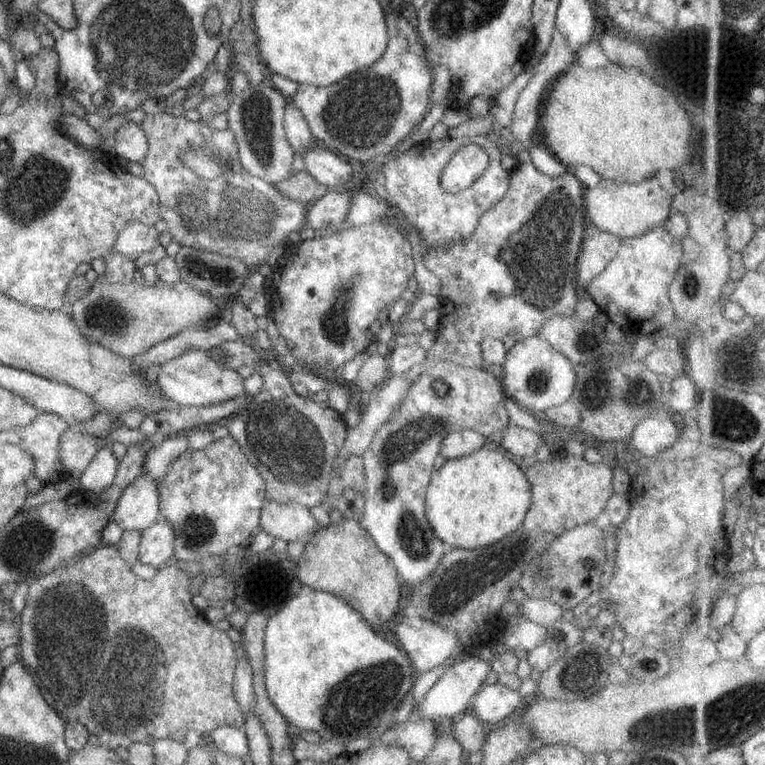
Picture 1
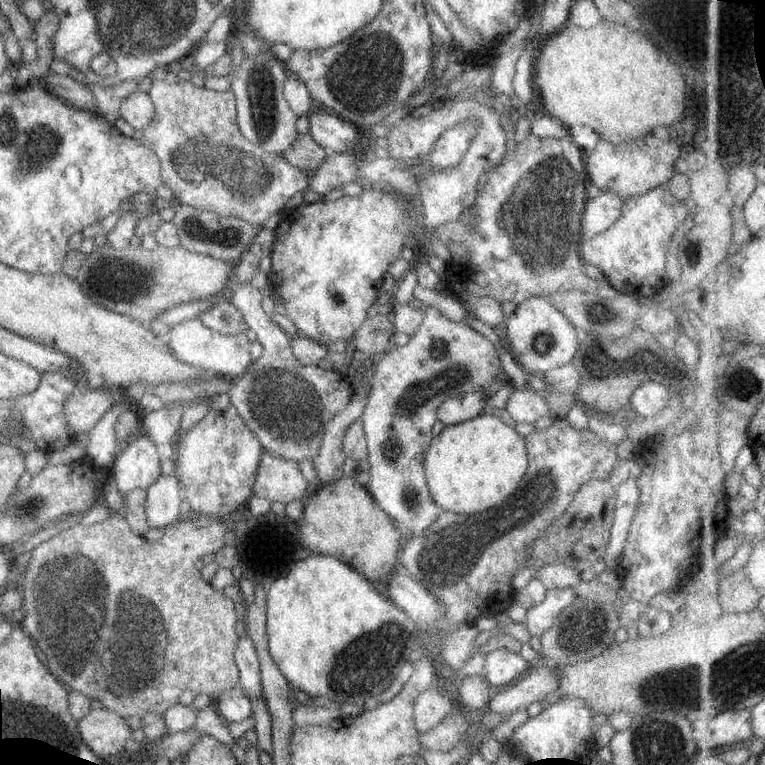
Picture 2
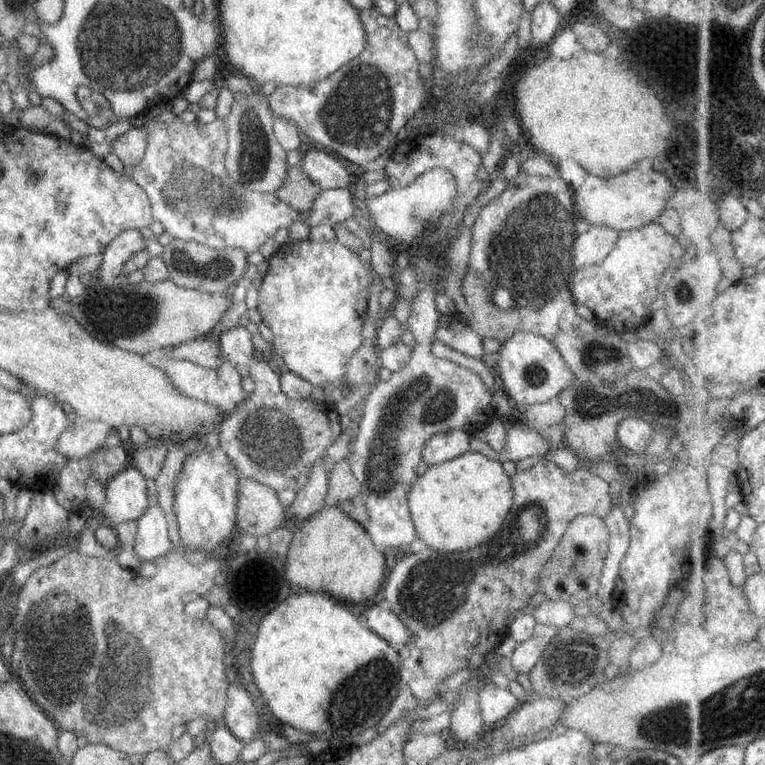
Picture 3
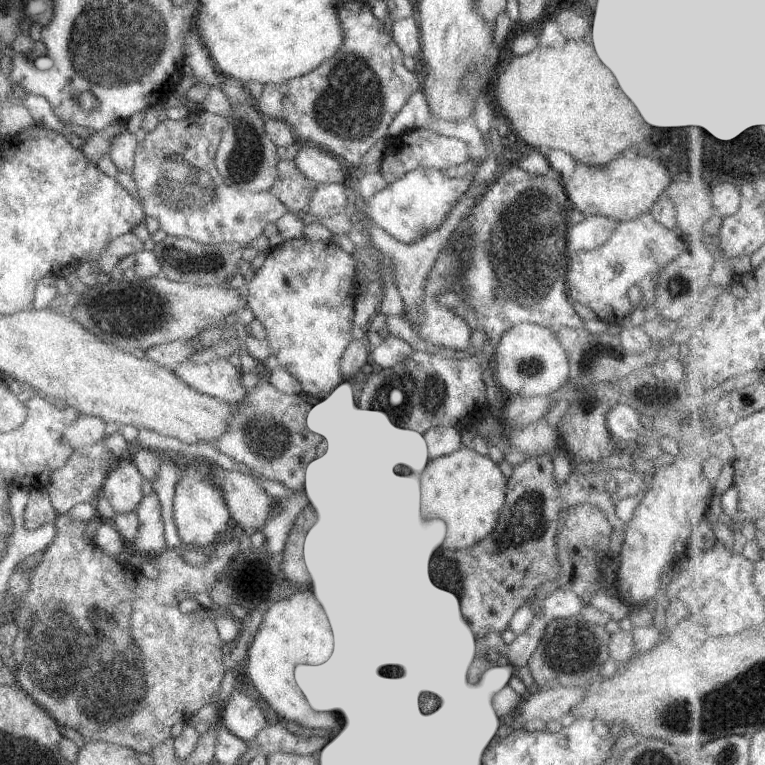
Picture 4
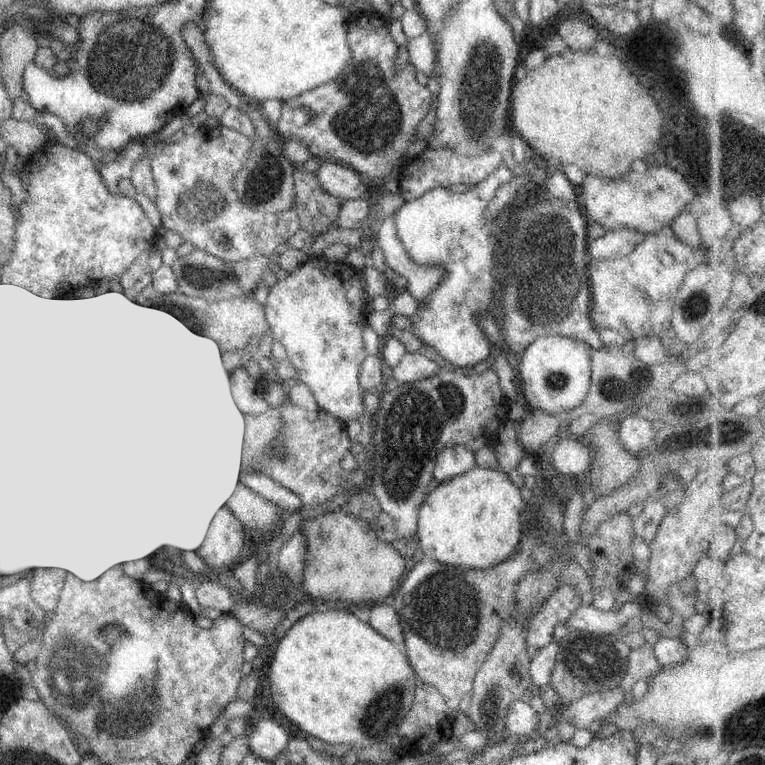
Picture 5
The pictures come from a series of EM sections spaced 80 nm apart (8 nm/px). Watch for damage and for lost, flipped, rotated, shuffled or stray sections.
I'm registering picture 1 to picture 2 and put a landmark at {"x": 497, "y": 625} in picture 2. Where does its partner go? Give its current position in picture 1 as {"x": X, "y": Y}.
{"x": 492, "y": 662}

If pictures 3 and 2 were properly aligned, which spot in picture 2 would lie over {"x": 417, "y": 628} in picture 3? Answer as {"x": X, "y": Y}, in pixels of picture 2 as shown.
{"x": 427, "y": 593}

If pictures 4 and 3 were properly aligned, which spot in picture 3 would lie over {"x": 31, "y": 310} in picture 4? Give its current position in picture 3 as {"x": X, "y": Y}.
{"x": 36, "y": 311}

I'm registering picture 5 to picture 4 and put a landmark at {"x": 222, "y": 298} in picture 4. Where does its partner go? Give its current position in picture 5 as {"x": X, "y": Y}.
{"x": 242, "y": 315}

